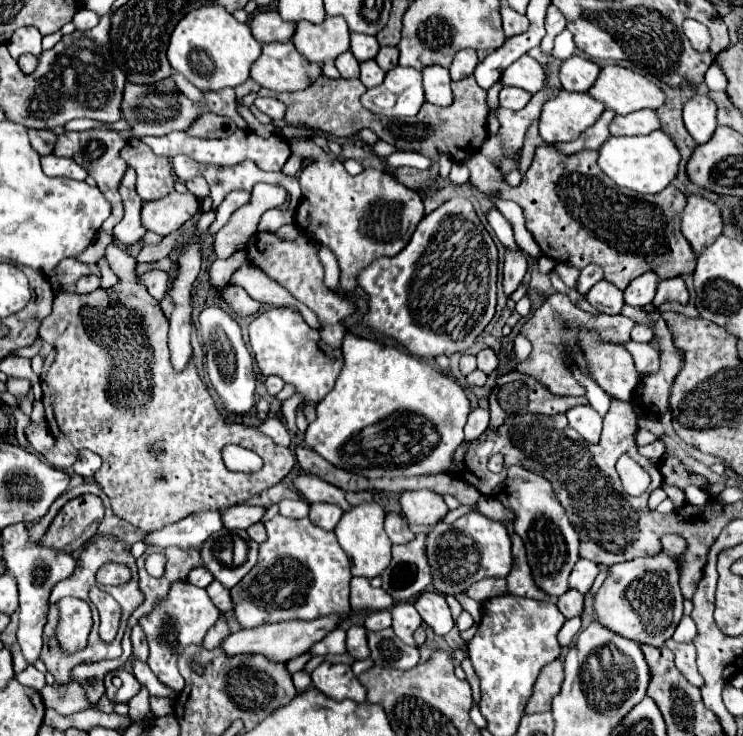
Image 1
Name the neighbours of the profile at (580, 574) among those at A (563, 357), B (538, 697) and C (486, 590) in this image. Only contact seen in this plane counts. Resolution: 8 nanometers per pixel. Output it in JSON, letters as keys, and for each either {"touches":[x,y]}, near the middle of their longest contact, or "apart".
{"A":"apart","B":"apart","C":"apart"}

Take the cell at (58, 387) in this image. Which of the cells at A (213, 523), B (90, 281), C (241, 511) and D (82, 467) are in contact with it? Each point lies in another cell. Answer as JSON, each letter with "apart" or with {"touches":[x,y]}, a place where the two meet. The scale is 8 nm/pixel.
{"A":{"touches":[184,517]},"B":{"touches":[84,294]},"C":{"touches":[232,505]},"D":{"touches":[94,453]}}

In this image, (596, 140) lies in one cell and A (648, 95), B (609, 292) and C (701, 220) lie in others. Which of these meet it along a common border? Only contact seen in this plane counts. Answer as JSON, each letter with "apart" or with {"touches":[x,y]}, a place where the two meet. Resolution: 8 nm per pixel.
{"A":{"touches":[612,110]},"B":"apart","C":"apart"}

